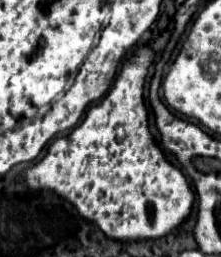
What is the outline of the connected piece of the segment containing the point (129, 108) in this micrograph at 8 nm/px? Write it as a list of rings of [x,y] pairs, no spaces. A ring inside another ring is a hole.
[[[149,47],[139,49],[123,67],[123,73],[117,77],[113,89],[105,95],[105,99],[91,107],[79,127],[75,127],[69,135],[59,137],[51,143],[45,159],[25,171],[25,183],[31,189],[53,189],[61,197],[69,199],[79,215],[87,221],[97,223],[97,227],[117,241],[143,241],[143,239],[159,239],[177,229],[187,215],[191,213],[195,195],[185,179],[185,175],[173,167],[157,141],[149,133],[147,111],[143,103],[143,79],[147,75],[147,67],[153,63],[153,51]],[[87,151],[87,167],[97,167],[97,175],[79,173],[79,161],[83,163],[83,153]]]

